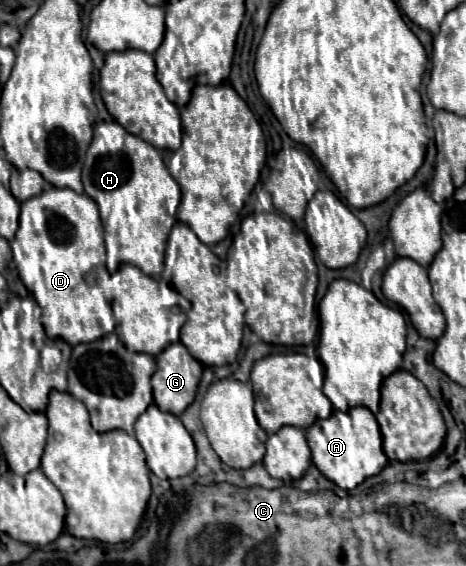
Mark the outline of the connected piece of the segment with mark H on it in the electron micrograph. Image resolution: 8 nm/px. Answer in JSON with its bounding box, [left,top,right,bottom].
[82,122,180,278]

